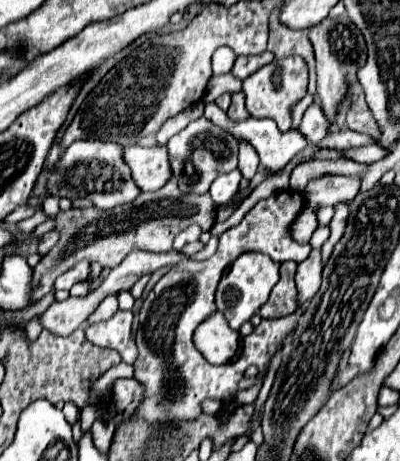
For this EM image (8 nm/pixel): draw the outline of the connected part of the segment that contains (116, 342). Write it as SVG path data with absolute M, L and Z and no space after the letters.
M116 312L110 320L100 322L98 326L86 326L86 338L98 346L114 348L120 352L126 364L132 364L138 356L136 344L130 334L132 328L132 312Z

